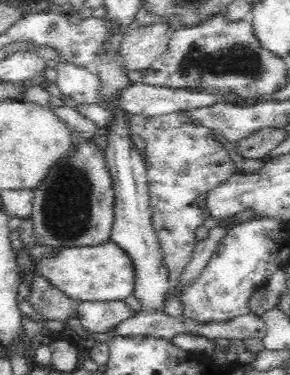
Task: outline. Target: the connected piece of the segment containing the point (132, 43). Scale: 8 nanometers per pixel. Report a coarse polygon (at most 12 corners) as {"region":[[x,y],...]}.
{"region":[[167,24],[135,26],[120,54],[127,70],[146,70],[164,56]]}

